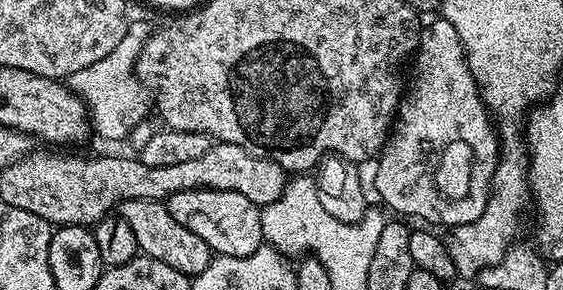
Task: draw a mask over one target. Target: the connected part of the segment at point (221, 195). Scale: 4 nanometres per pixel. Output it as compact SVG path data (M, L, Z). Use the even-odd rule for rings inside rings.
M196 188L176 192L165 199L168 212L172 212L179 224L184 224L188 232L193 232L208 244L215 255L223 258L239 258L252 256L264 244L262 232L262 212L248 196L240 196L240 192L224 192L212 188Z

